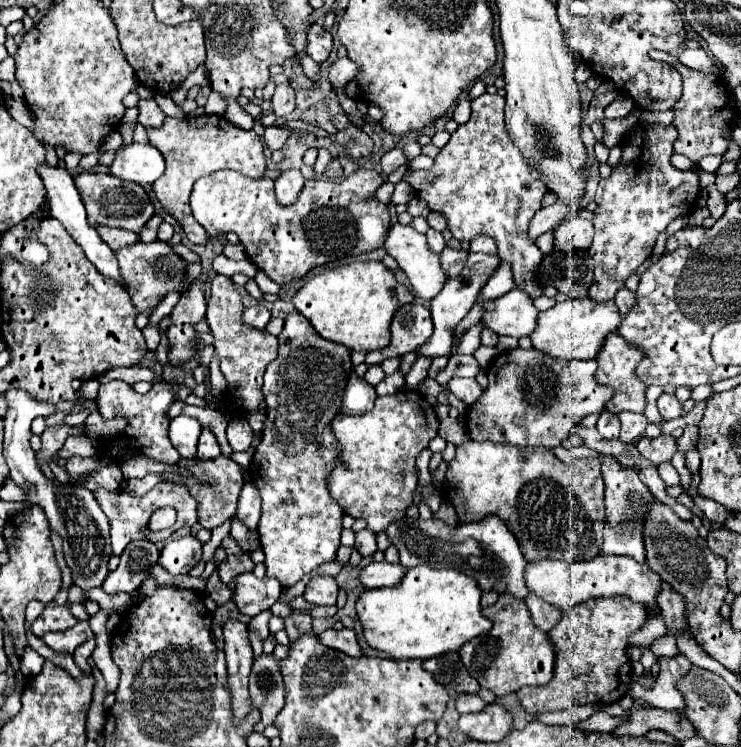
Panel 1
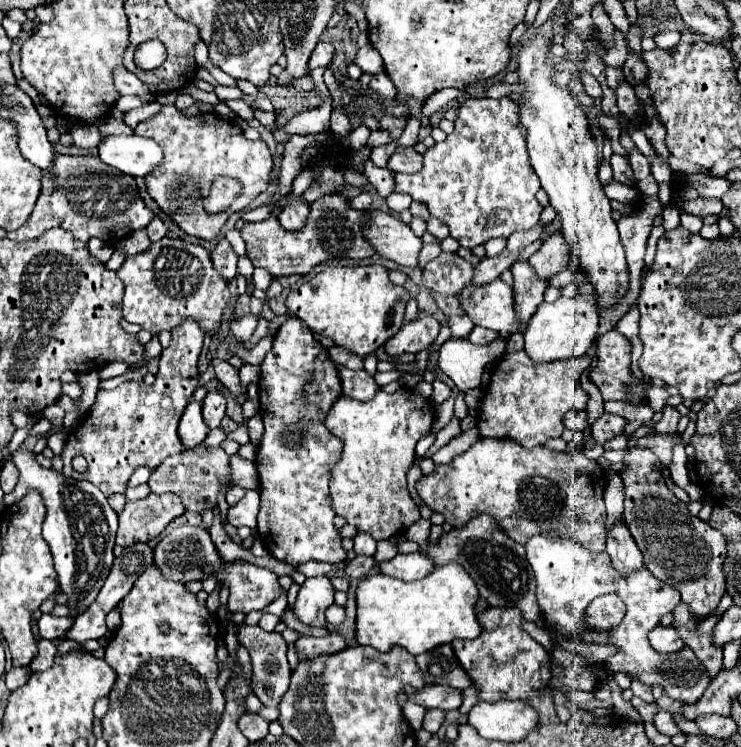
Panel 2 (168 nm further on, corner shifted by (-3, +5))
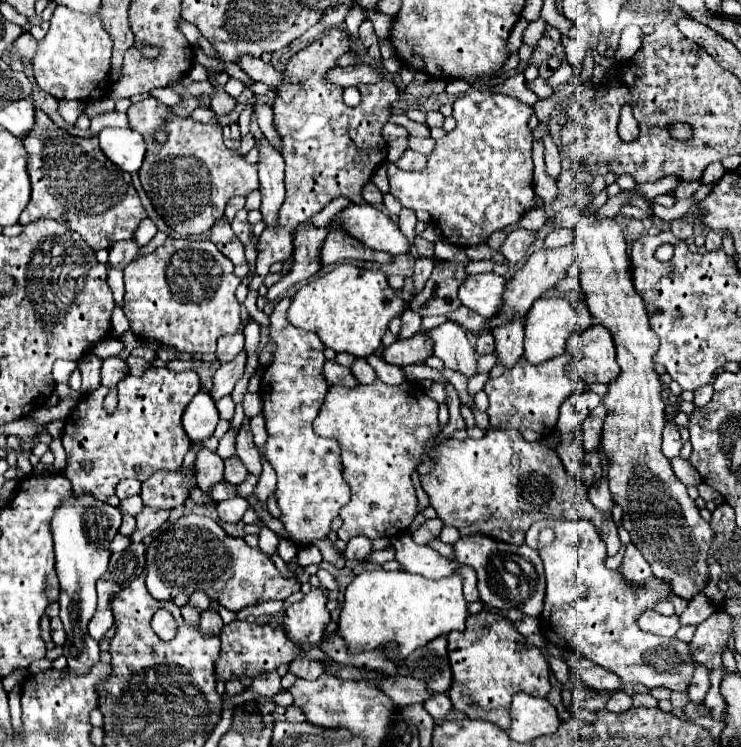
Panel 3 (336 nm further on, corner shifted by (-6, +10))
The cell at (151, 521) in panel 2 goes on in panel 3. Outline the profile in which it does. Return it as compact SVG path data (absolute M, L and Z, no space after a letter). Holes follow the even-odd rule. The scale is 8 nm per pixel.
M144 506L142 512L136 518L136 530L130 536L130 542L142 542L146 536L150 536L152 532L156 532L168 520L168 516L170 516L168 508L158 510L158 508Z

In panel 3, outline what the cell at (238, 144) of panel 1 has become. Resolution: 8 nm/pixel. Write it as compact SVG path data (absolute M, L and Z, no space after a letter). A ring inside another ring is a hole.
M144 98L128 108L130 128L146 138L148 152L140 168L140 182L150 196L156 212L180 236L202 234L220 218L232 196L250 194L260 186L258 162L248 164L240 150L226 148L222 142L220 124L200 124L190 118L180 118L170 106L156 98ZM164 130L166 142L158 144L154 132Z

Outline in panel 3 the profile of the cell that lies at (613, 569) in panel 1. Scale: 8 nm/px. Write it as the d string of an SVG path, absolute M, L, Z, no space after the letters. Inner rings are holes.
M550 518L538 520L526 532L526 544L540 554L544 562L544 570L546 570L546 598L544 598L544 610L540 616L540 632L544 634L548 642L562 648L572 646L578 654L582 654L590 662L606 668L608 672L618 674L624 684L640 682L646 688L664 686L672 692L682 692L682 694L688 690L694 668L696 668L690 646L686 642L680 642L678 638L662 638L662 636L646 634L638 628L638 622L636 622L638 616L644 614L644 610L654 610L658 602L670 600L674 596L670 582L650 576L646 582L630 584L618 570L606 568L604 564L608 558L606 544L602 542L596 526L588 520L576 520L576 522L568 522L568 520L560 522L560 520L550 520ZM546 528L552 530L550 542L542 542L540 538L542 530Z

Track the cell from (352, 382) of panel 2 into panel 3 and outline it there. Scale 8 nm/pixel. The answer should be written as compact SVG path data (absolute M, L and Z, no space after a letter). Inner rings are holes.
M328 360L322 372L326 374L326 380L328 380L330 384L342 384L342 386L348 386L348 388L356 388L356 386L360 384L360 382L354 378L352 370L346 368L346 366L340 366L336 360Z

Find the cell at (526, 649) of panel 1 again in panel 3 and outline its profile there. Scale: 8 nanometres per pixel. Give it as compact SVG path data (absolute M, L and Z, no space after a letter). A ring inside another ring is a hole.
M482 610L480 614L468 616L466 630L464 632L450 632L448 634L448 654L450 654L450 666L454 674L452 688L448 690L448 696L456 710L464 712L468 718L474 720L488 720L498 724L502 730L510 726L510 700L514 692L526 692L532 696L548 696L550 692L550 666L548 658L542 654L536 646L526 646L526 638L516 630L514 622L508 620L500 612Z

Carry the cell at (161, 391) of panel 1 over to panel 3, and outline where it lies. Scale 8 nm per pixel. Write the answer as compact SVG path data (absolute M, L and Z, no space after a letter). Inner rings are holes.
M150 366L144 376L126 376L122 382L118 382L118 406L112 414L104 410L104 398L108 396L108 388L100 386L98 390L84 394L78 410L70 414L64 426L62 434L62 444L68 456L68 466L64 470L64 476L72 482L72 488L76 494L82 494L90 490L98 500L108 502L110 506L118 506L120 498L116 496L116 484L124 478L138 478L144 482L154 474L154 470L176 470L182 466L184 454L190 448L190 438L186 436L182 428L182 414L190 400L200 392L200 376L196 370L186 370L186 372L173 372L168 368L154 368ZM90 460L94 464L92 472L82 470L82 462Z

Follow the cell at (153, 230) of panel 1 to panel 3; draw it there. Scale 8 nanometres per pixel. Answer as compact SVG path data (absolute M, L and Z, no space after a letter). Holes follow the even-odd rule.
M122 240L122 242L116 242L112 248L110 248L110 266L114 268L126 268L134 258L136 254L140 252L140 246L136 244L136 240Z

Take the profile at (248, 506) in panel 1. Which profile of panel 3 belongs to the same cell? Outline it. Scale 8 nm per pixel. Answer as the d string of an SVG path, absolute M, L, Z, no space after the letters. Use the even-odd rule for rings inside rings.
M234 496L234 498L228 498L228 500L222 500L218 502L216 510L218 510L218 516L222 522L240 522L244 512L248 510L248 500L242 498L242 496Z

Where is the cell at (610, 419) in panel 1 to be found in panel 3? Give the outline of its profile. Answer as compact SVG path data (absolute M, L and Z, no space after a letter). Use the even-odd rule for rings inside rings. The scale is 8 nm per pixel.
M600 404L590 412L590 416L582 422L582 448L586 452L598 450L602 442L602 426L606 418L606 408Z

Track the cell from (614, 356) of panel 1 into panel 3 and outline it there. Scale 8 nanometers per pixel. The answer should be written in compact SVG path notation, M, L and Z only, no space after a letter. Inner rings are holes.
M590 326L584 332L574 334L568 340L568 352L574 356L574 362L568 366L572 378L580 378L584 384L610 384L618 378L618 364L616 364L616 350L614 338L604 326ZM578 348L582 358L578 360ZM578 366L578 370L576 370Z

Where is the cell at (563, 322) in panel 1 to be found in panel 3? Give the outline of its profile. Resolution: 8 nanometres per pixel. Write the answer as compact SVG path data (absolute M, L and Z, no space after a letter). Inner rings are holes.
M538 298L534 302L534 306L530 308L528 316L526 316L526 336L524 336L524 358L532 364L540 364L548 358L556 358L560 354L566 352L566 344L568 338L574 332L582 332L586 328L592 326L592 318L588 314L588 308L582 306L582 310L578 310L576 306L572 306L566 298Z

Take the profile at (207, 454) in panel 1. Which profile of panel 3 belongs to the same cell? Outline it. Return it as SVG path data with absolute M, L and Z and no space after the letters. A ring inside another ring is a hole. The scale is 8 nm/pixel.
M240 352L234 360L222 364L216 372L214 372L214 388L210 390L210 396L214 400L220 400L224 396L230 396L234 390L234 384L240 380L240 376L244 374L244 366L246 366L246 354Z

